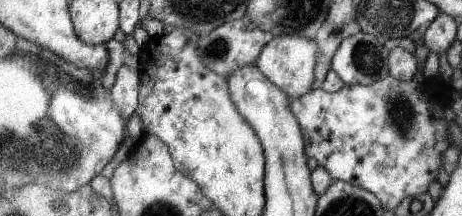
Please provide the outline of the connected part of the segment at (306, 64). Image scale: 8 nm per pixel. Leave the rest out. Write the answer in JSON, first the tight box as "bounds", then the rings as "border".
{"bounds":[255,35,318,99],"border":[[[283,35],[273,36],[272,39],[262,48],[260,55],[256,58],[255,64],[262,71],[263,75],[272,84],[282,88],[290,99],[300,97],[311,89],[314,81],[315,57],[317,56],[318,44],[314,38]]]}

